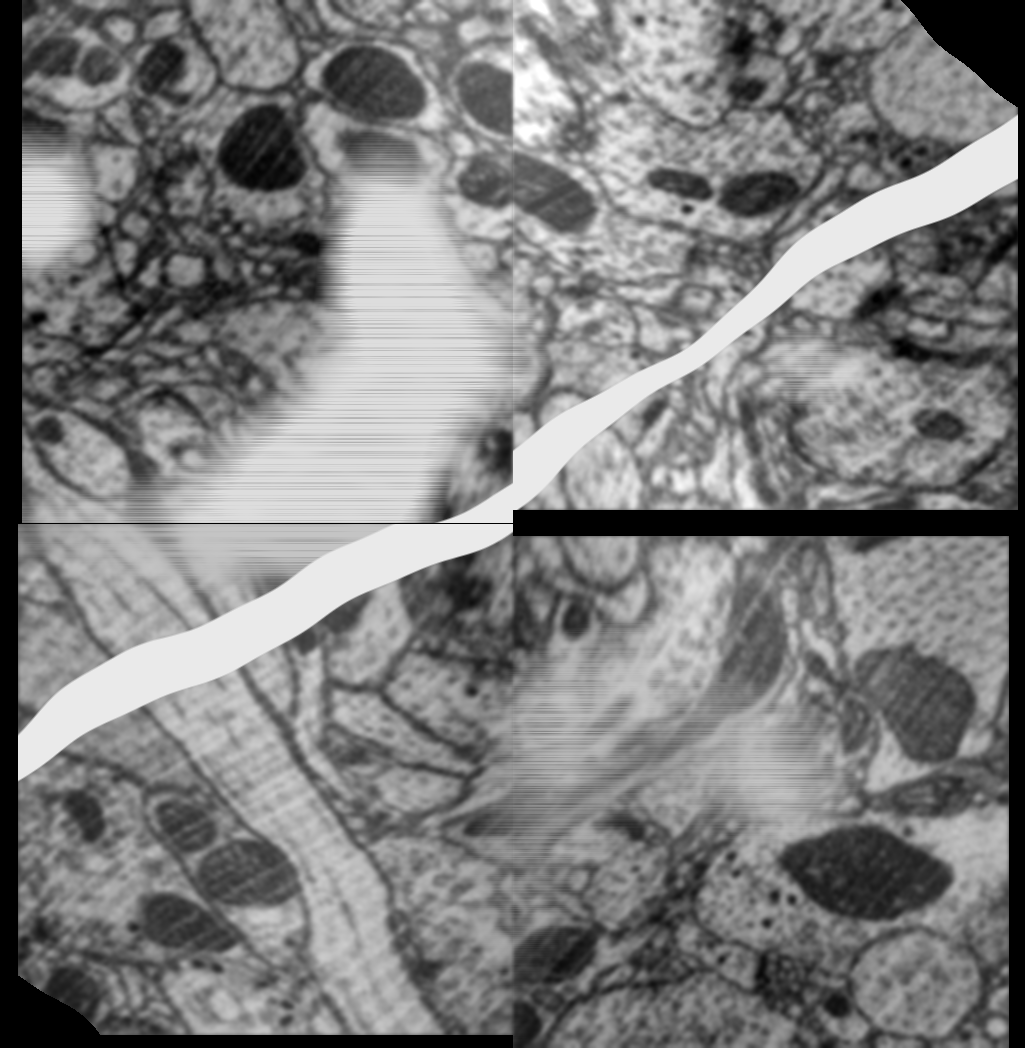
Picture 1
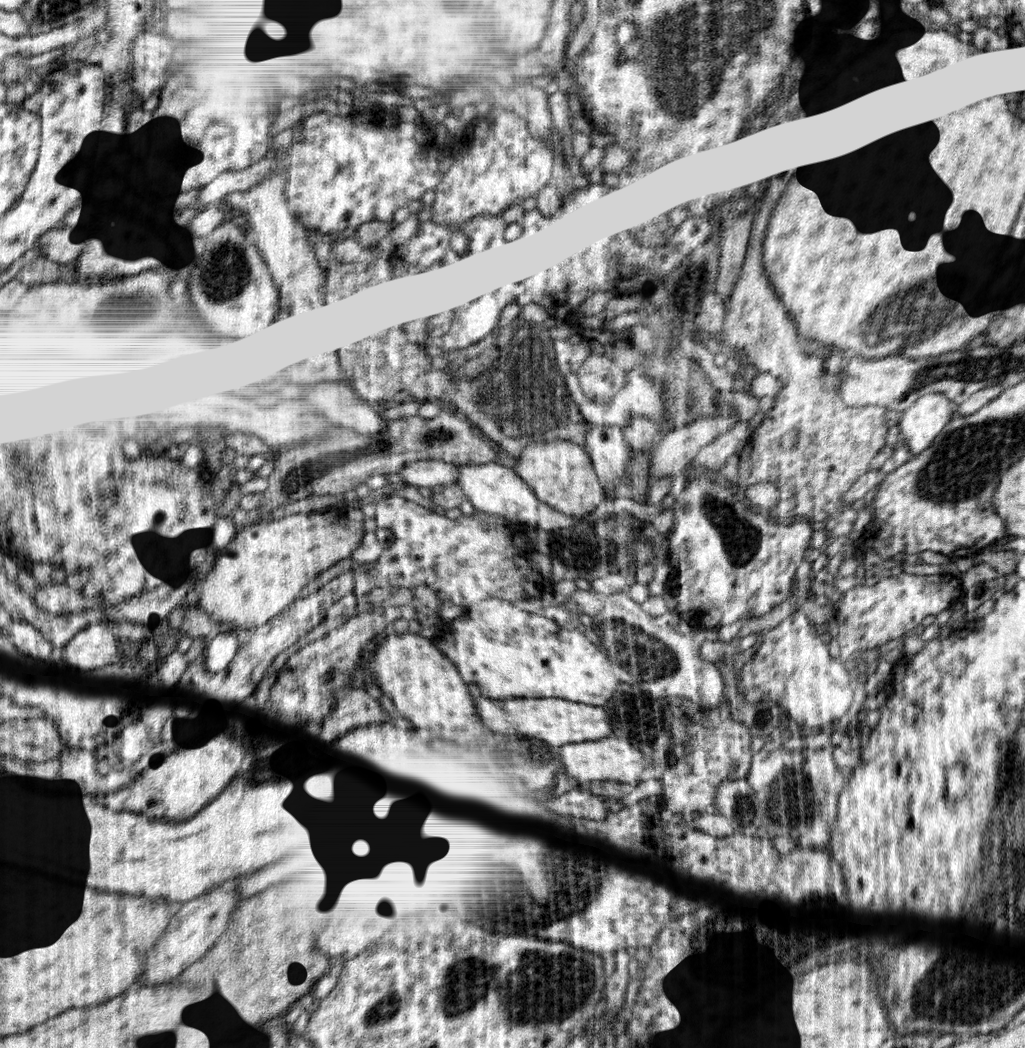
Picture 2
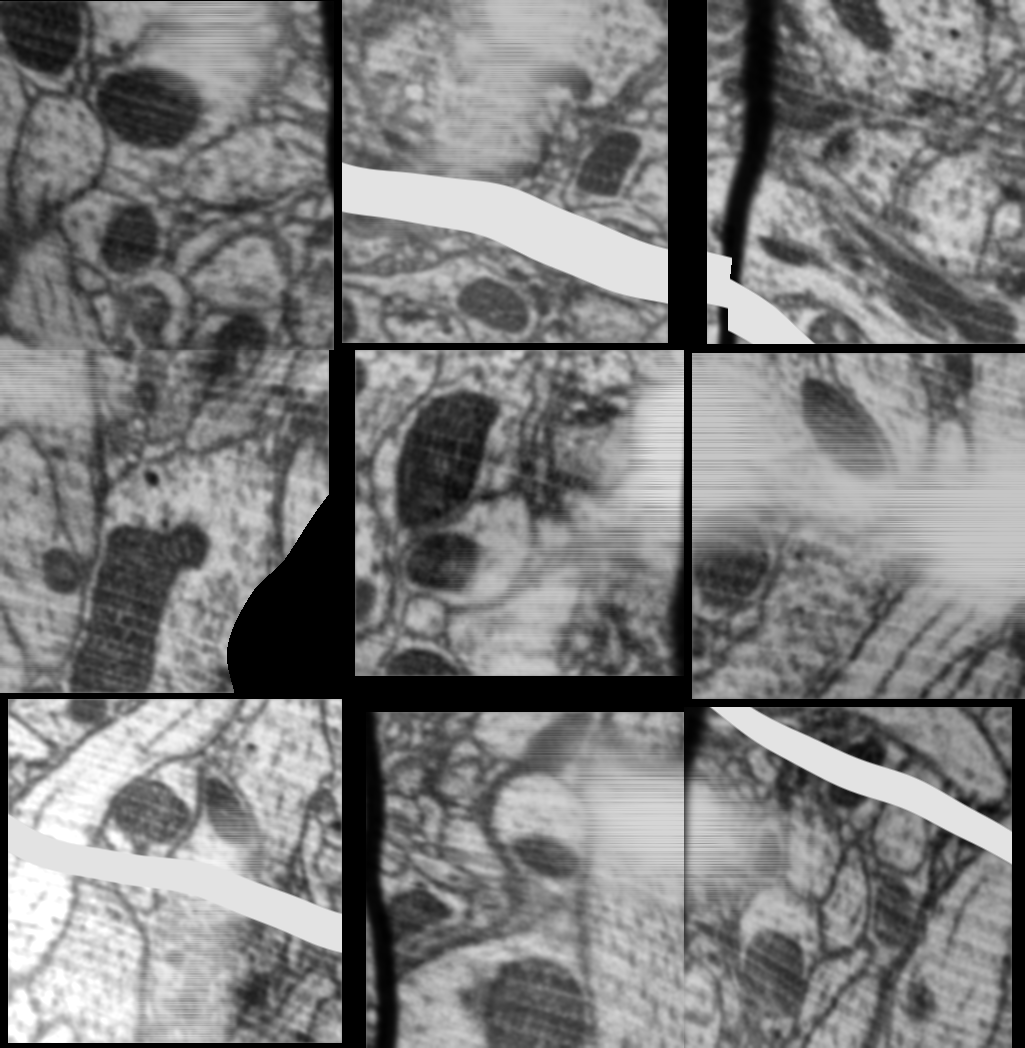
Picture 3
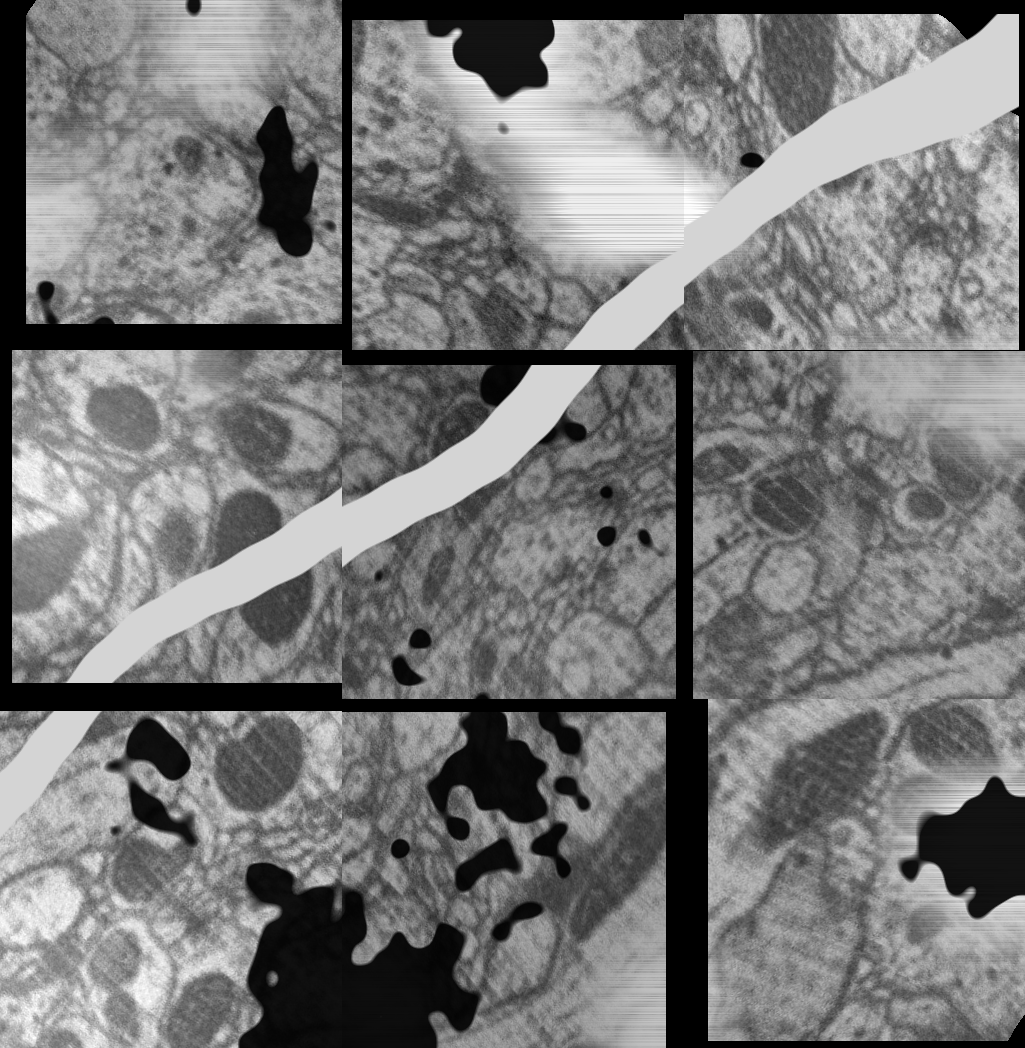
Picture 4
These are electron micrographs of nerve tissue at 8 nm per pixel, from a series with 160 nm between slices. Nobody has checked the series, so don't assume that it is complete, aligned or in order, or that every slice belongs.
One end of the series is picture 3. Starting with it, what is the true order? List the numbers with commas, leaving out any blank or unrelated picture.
3, 1, 4, 2

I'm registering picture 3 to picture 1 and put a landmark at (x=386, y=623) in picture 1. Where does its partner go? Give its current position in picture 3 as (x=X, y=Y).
(x=782, y=908)

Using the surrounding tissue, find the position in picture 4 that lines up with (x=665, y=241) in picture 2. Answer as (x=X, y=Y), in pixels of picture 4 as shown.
(x=450, y=154)

